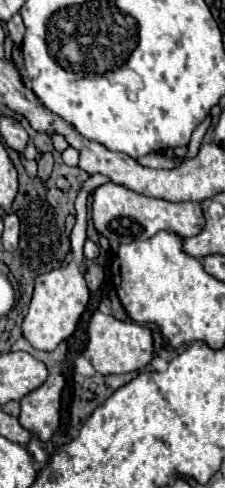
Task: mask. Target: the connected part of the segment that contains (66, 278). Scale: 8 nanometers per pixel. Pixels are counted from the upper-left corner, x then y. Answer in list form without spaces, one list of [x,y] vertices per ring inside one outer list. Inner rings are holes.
[[[96,174],[89,176],[82,184],[75,201],[76,223],[70,234],[71,252],[73,252],[70,265],[54,269],[54,271],[44,273],[44,275],[38,275],[34,281],[34,295],[30,301],[28,315],[22,321],[22,331],[24,331],[24,337],[30,341],[30,345],[40,349],[40,351],[54,351],[62,341],[66,341],[76,331],[78,321],[80,321],[80,317],[88,305],[90,291],[86,287],[86,279],[84,279],[81,271],[84,259],[83,247],[87,237],[88,210],[86,204],[88,194],[108,181],[107,177]]]

